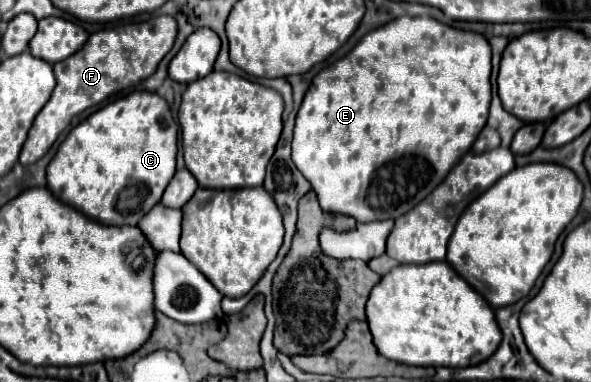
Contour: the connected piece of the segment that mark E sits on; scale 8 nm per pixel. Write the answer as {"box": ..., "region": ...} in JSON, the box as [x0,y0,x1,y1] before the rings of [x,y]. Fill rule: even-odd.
{"box":[292,16,490,222],"region":[[[400,16],[372,32],[368,32],[356,48],[346,54],[342,60],[330,64],[324,68],[320,74],[314,76],[308,94],[304,96],[304,102],[296,114],[296,128],[294,128],[294,140],[292,140],[292,160],[296,162],[296,168],[308,178],[312,184],[312,190],[318,196],[318,202],[322,210],[326,212],[340,212],[348,214],[360,222],[372,222],[372,220],[388,220],[388,218],[398,218],[400,214],[406,214],[412,210],[418,202],[422,202],[452,170],[456,162],[468,150],[472,148],[476,136],[480,130],[486,126],[488,118],[488,108],[490,108],[490,44],[482,34],[476,32],[464,32],[450,28],[442,22],[436,22],[434,18],[426,16]]]}

